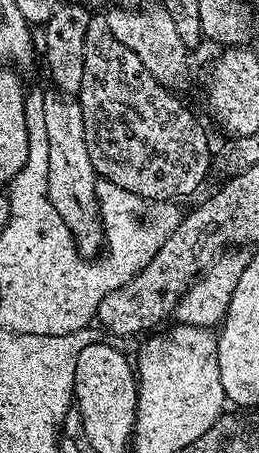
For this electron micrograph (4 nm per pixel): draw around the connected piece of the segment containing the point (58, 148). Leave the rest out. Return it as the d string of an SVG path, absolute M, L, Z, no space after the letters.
M54 89L48 92L43 95L43 108L45 109L45 129L49 136L49 199L53 201L53 207L57 209L57 213L61 213L79 252L84 257L95 257L104 250L105 240L103 220L99 218L99 198L95 192L97 174L89 159L89 150L85 143L81 105L78 98L68 97L64 92Z

